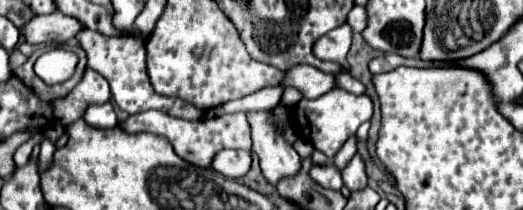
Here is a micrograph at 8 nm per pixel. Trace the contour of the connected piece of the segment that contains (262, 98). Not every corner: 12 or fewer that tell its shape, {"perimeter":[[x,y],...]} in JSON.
{"perimeter":[[263,87],[243,99],[229,101],[207,117],[247,109],[273,109],[285,87]]}

